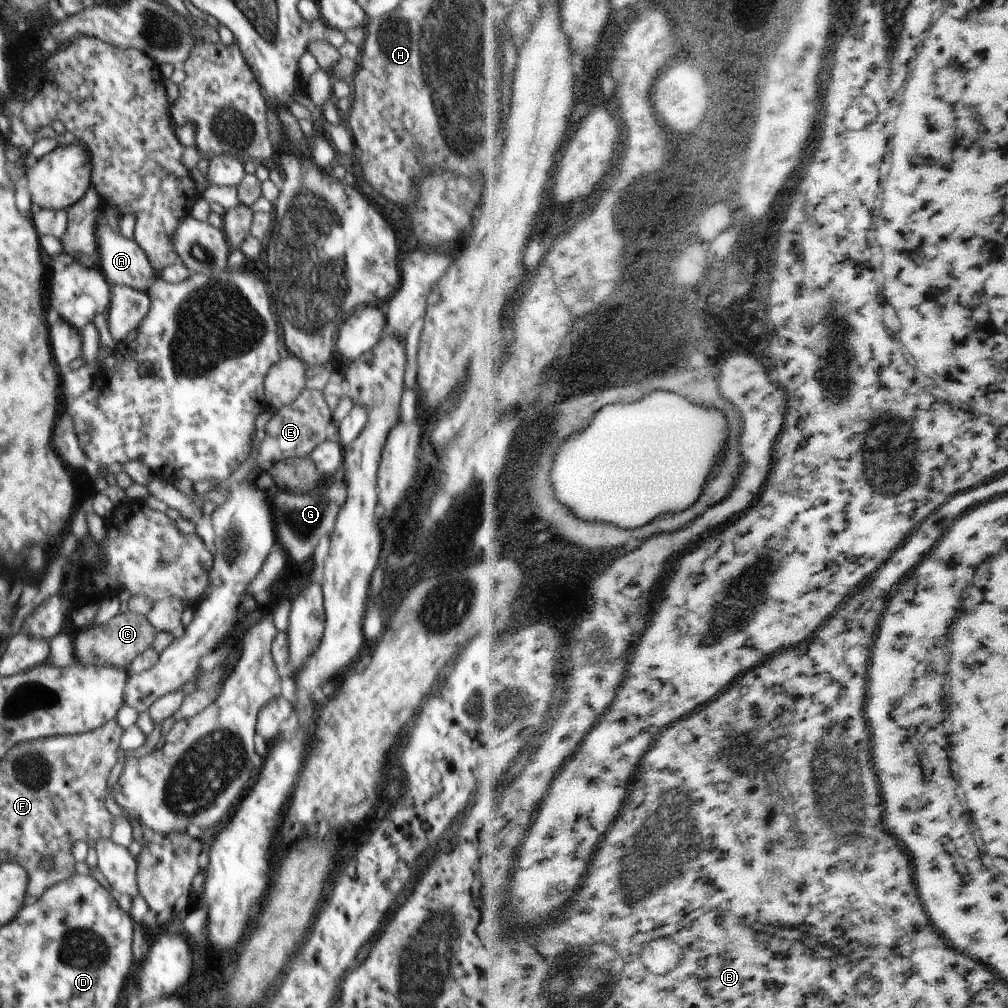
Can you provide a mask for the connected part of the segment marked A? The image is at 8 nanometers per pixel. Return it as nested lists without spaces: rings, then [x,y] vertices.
[[[102,201],[100,208],[98,208],[98,214],[96,214],[96,228],[94,228],[94,234],[98,238],[98,252],[100,252],[100,259],[97,260],[97,267],[104,274],[106,280],[110,285],[128,286],[138,290],[138,292],[146,292],[150,283],[154,278],[158,276],[154,266],[150,264],[148,256],[138,244],[135,239],[127,238],[123,232],[120,232],[120,222],[123,214],[120,214],[118,208],[114,206],[106,206]]]

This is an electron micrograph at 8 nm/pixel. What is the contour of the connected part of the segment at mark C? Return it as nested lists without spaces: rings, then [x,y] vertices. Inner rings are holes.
[[[132,611],[117,614],[109,622],[88,628],[76,636],[76,658],[78,663],[92,666],[110,666],[125,669],[138,656],[152,647],[157,630],[144,614]]]

